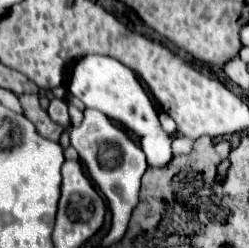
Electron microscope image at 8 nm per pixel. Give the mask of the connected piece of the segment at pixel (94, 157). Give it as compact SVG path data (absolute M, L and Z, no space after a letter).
M50 99L48 115L56 123L60 123L60 125L64 125L68 129L72 147L78 151L80 159L84 161L92 181L104 193L110 211L130 211L132 213L132 209L138 205L140 179L142 179L142 175L146 171L144 151L126 135L124 129L110 123L110 119L104 113L96 111L96 109L86 109L84 111L84 121L80 123L80 127L70 125L68 109L66 109L64 99Z

